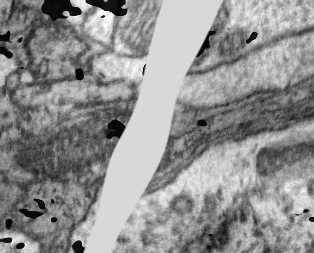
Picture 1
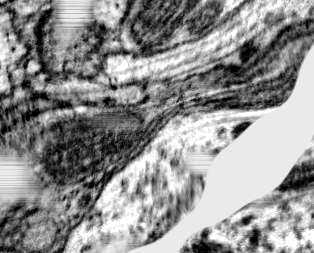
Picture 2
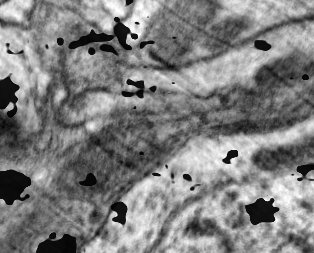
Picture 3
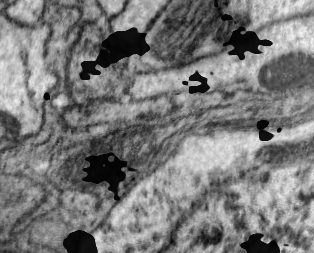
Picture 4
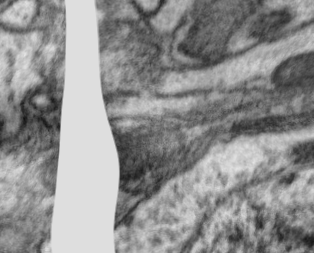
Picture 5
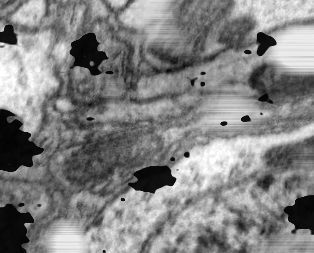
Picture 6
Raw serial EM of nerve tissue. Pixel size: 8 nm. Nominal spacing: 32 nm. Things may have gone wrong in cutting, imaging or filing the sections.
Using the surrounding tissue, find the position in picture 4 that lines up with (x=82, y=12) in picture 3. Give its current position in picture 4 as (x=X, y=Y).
(x=80, y=10)

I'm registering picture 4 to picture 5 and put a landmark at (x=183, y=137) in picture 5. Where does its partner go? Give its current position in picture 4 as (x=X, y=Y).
(x=155, y=138)

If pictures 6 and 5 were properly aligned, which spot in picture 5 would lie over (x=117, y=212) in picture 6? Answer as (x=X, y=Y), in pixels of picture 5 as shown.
(x=150, y=213)

